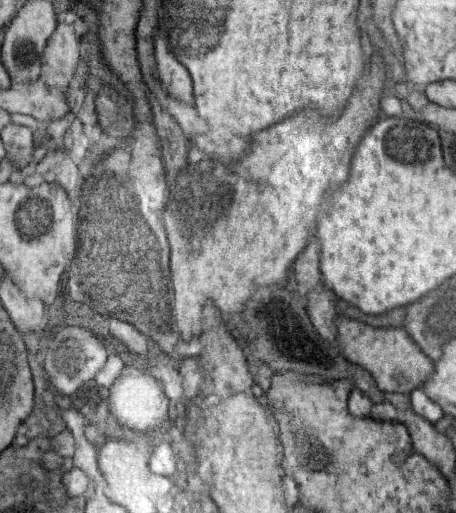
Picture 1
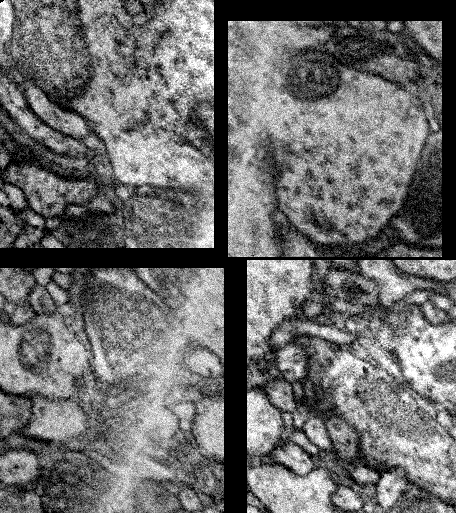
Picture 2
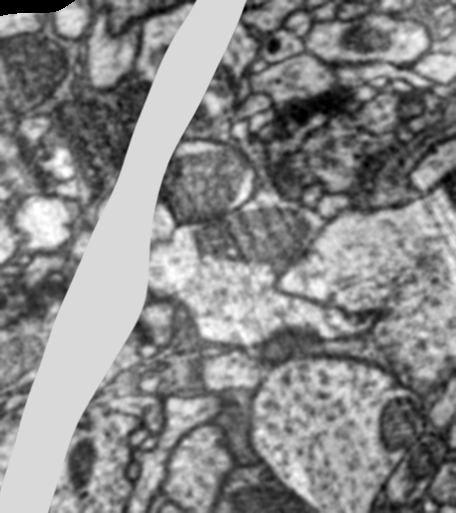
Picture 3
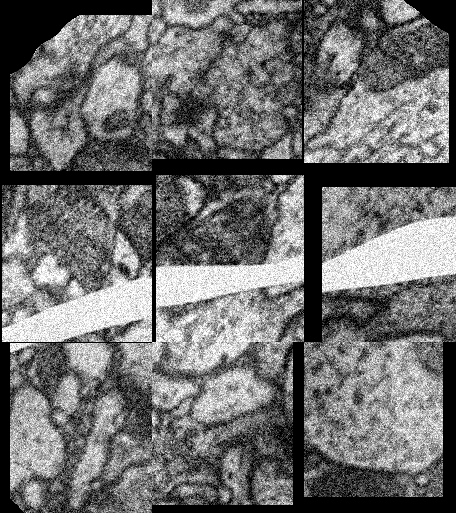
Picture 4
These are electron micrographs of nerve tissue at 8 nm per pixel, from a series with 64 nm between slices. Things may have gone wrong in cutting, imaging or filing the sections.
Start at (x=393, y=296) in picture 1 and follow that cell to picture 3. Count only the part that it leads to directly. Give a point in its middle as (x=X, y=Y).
(x=338, y=437)

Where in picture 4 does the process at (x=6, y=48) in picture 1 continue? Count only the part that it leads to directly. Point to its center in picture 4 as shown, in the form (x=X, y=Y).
(x=193, y=2)

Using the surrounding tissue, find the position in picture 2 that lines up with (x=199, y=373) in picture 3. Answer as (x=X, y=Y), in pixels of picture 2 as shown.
(x=349, y=288)

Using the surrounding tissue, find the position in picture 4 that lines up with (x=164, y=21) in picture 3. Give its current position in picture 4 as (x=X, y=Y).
(x=92, y=97)

